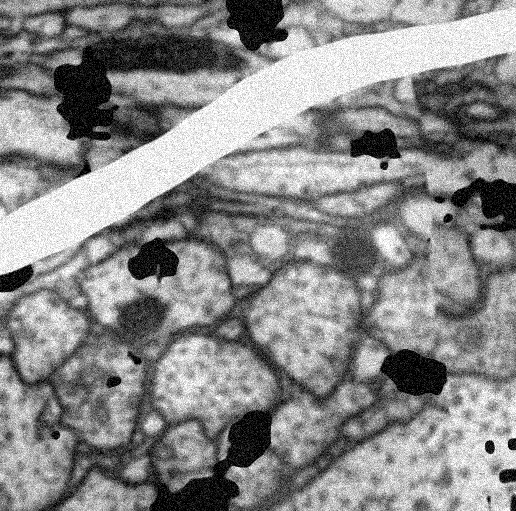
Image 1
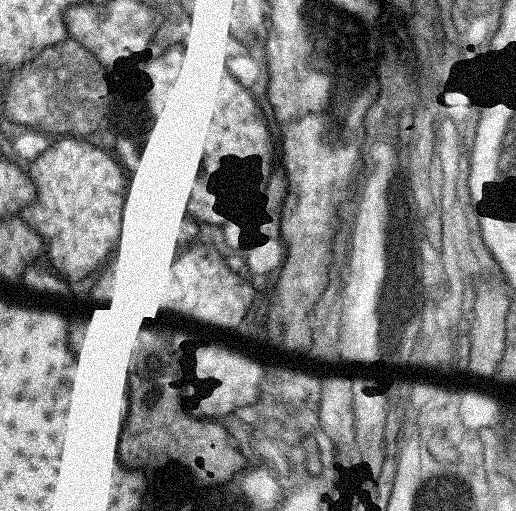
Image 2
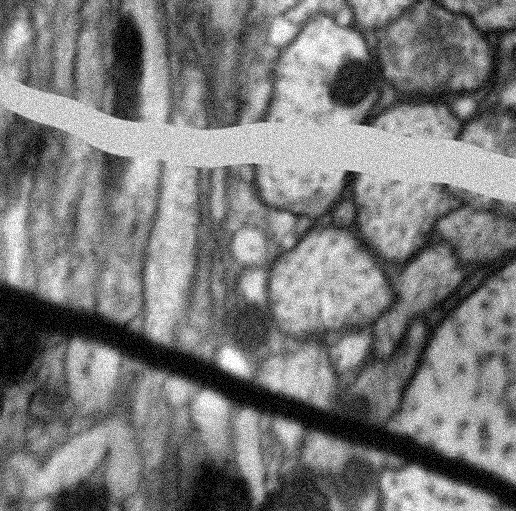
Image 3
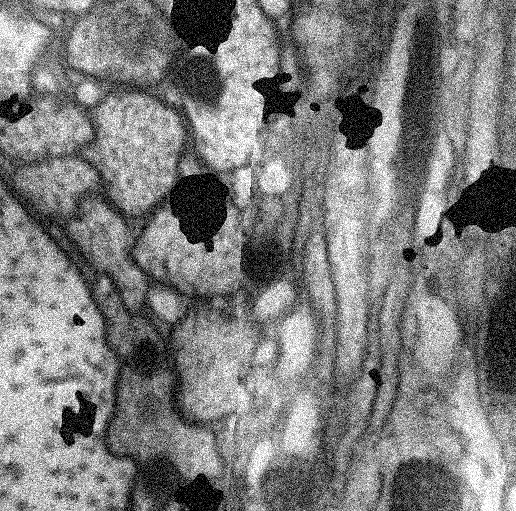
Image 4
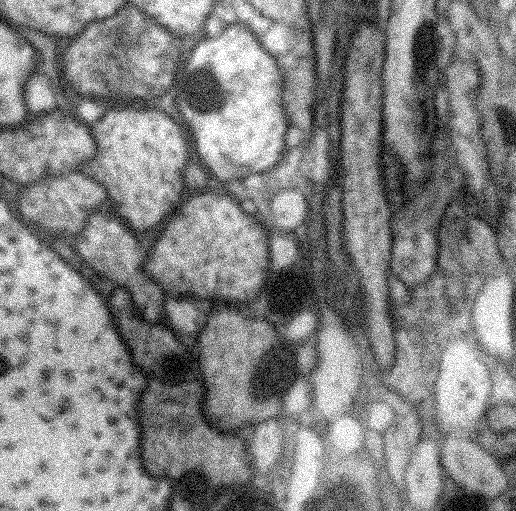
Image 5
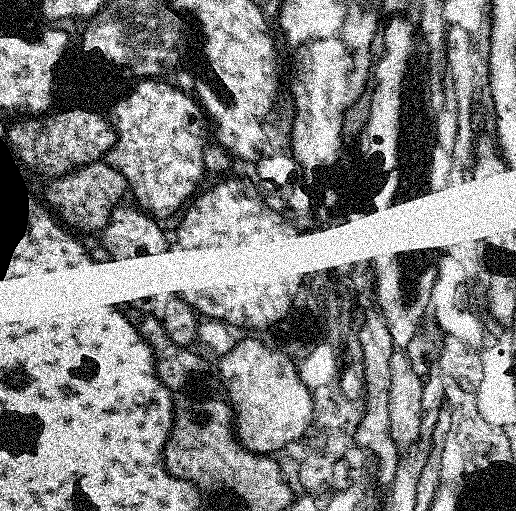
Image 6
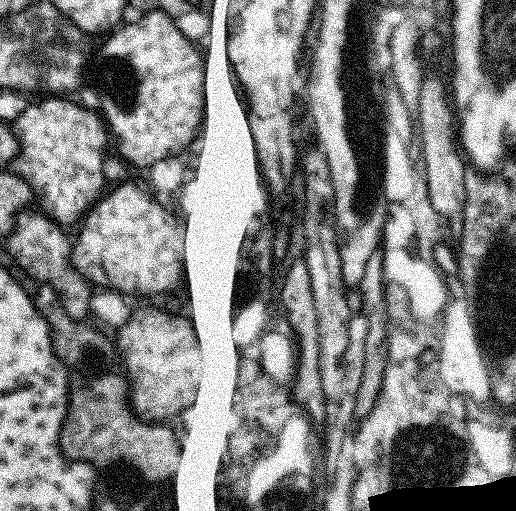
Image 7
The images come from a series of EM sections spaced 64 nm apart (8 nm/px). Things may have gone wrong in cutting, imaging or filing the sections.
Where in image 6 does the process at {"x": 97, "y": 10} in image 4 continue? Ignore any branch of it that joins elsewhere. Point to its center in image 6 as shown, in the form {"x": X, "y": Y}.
{"x": 137, "y": 34}

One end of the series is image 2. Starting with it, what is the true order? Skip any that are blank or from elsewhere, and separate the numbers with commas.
2, 6, 7, 4, 1, 3, 5

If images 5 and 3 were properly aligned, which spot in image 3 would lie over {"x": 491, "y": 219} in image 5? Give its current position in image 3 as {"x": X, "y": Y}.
{"x": 44, "y": 255}

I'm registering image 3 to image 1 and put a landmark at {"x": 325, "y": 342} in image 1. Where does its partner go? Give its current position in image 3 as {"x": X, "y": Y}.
{"x": 343, "y": 307}

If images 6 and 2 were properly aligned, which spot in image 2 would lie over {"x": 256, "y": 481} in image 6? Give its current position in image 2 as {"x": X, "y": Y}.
{"x": 199, "y": 446}

